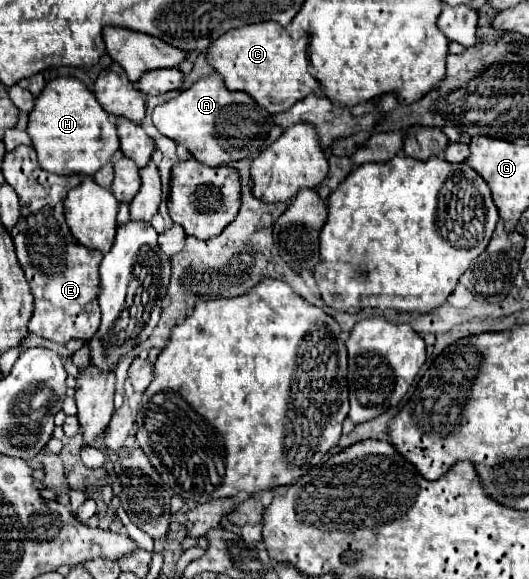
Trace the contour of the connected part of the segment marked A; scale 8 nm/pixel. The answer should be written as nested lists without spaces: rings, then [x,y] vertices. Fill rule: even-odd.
[[[218,72],[200,78],[188,90],[182,90],[176,98],[156,106],[152,112],[158,132],[186,146],[188,152],[206,166],[224,166],[266,148],[272,118],[274,114],[262,110],[250,94],[230,92]]]

